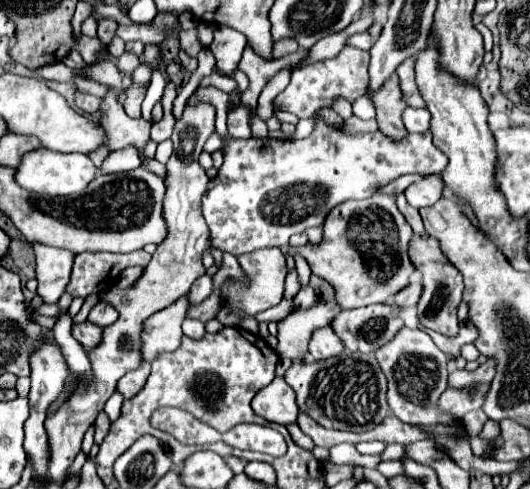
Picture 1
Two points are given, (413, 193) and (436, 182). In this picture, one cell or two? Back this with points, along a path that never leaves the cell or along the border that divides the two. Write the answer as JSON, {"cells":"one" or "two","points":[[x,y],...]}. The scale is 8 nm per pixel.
{"cells":"one","points":[[424,191]]}

